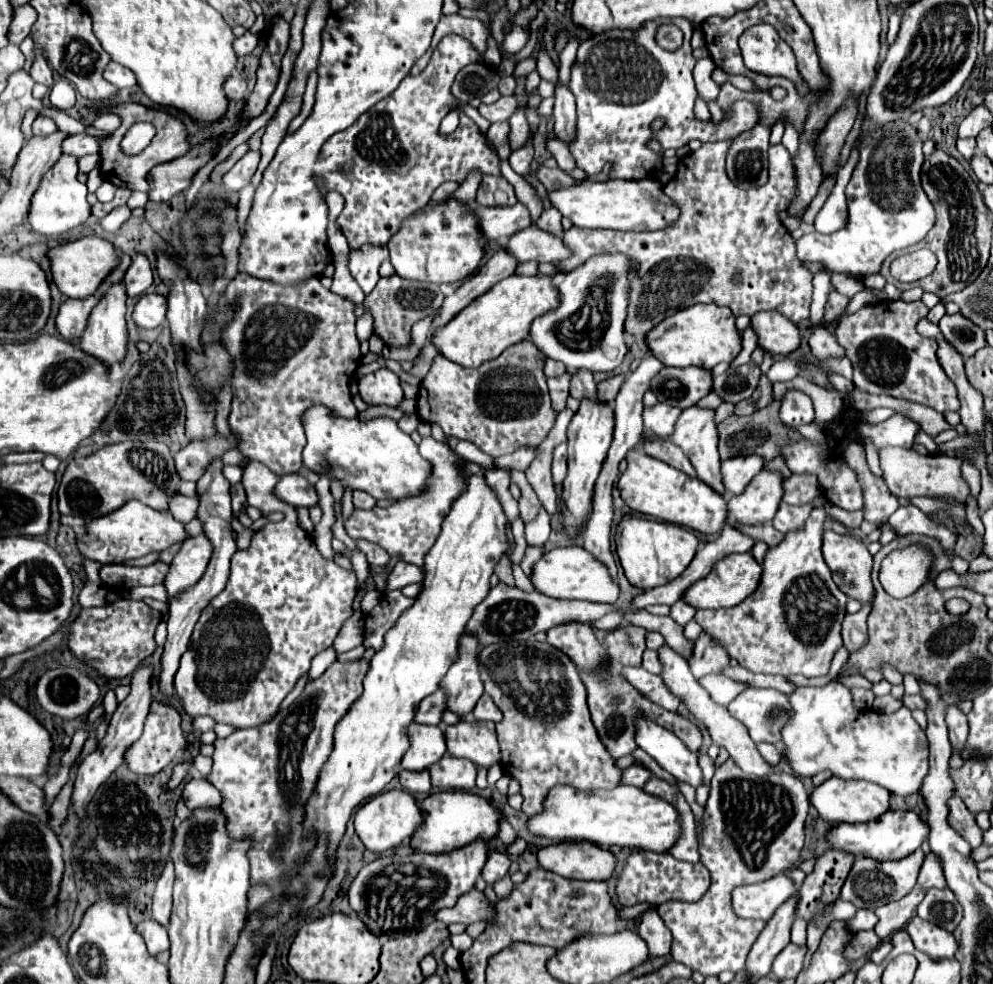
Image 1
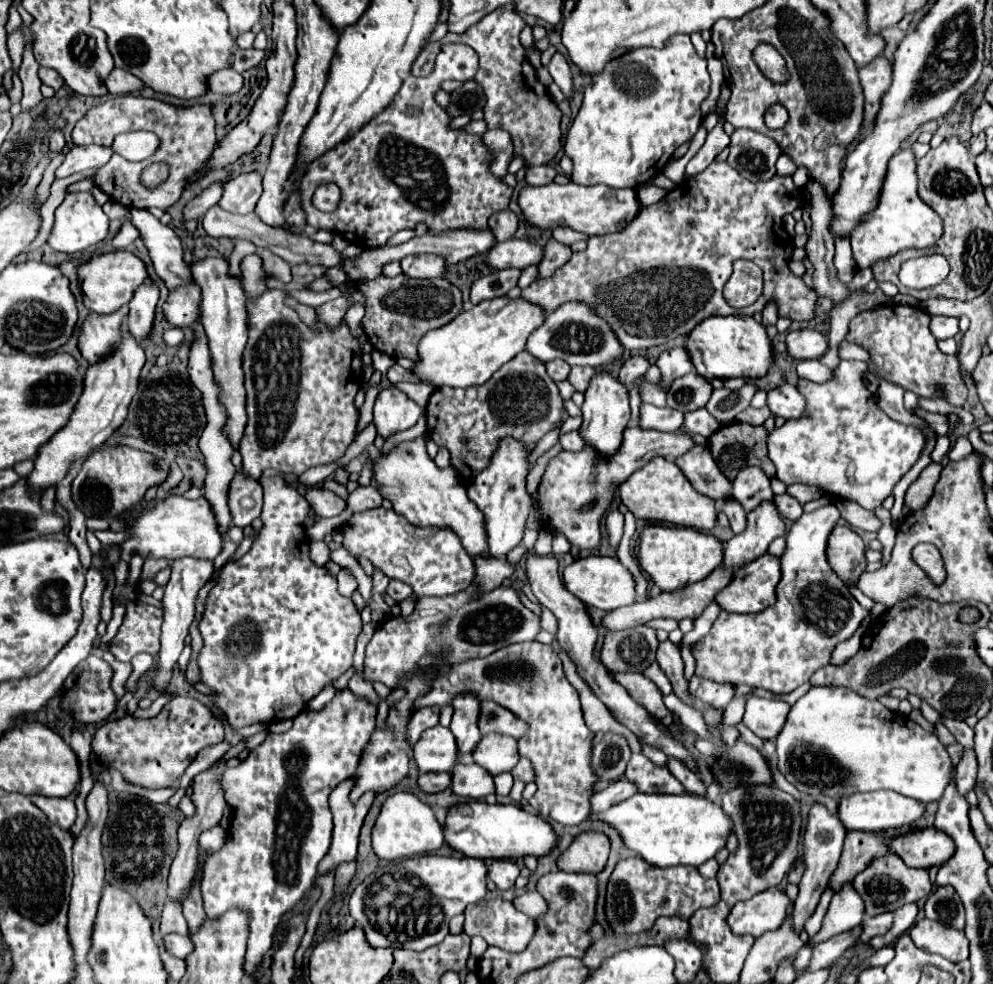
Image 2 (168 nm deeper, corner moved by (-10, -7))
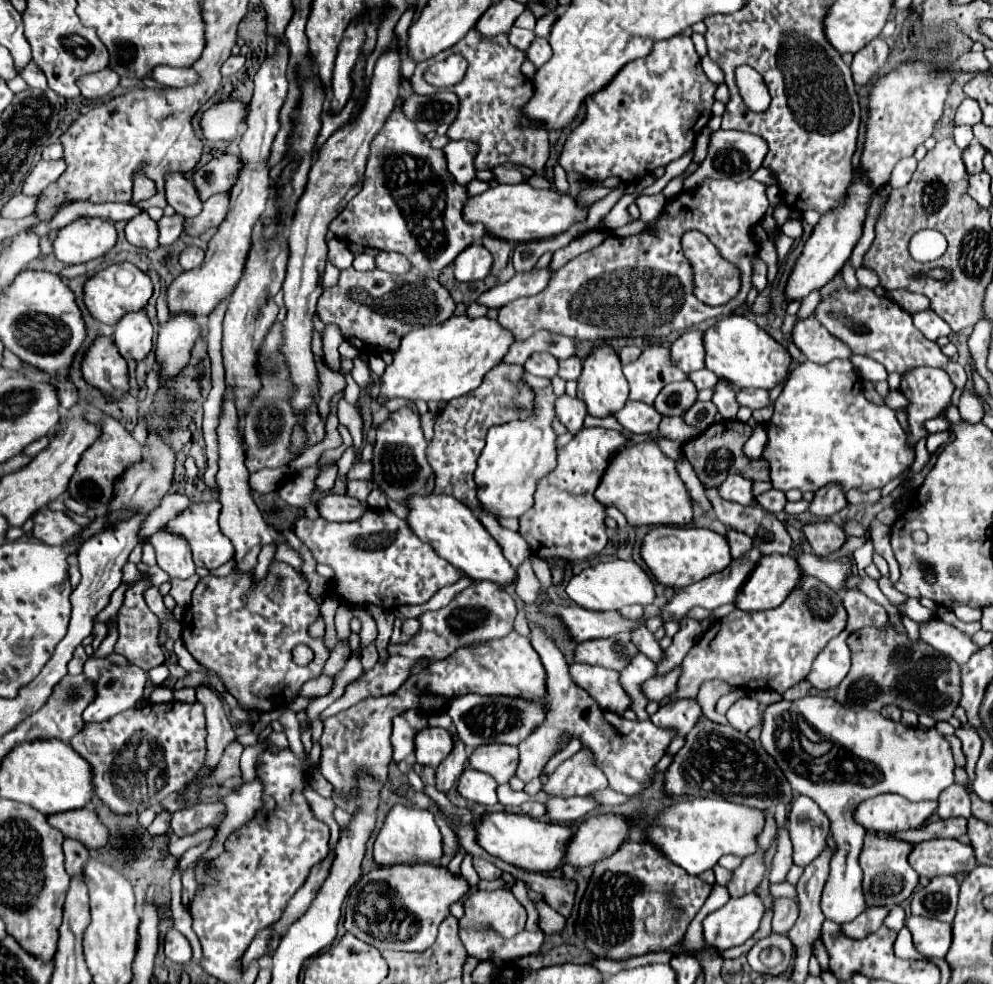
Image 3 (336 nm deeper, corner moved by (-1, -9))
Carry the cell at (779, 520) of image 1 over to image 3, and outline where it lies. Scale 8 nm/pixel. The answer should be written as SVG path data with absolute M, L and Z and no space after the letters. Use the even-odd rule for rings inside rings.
M772 488L772 490L756 496L756 502L758 502L764 510L768 510L768 512L772 512L772 514L780 514L780 512L784 510L784 506L786 506L786 496L784 496L784 492Z

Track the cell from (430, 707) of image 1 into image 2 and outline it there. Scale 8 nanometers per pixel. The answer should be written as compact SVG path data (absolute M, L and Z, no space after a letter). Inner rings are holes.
M439 706L419 708L407 724L407 742L415 744L421 736L421 732L427 728L433 728L435 724L439 724Z

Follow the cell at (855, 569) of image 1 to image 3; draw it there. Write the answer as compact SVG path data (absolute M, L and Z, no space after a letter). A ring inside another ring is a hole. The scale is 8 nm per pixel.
M818 520L818 522L806 524L804 536L810 542L812 552L820 558L826 558L832 552L838 552L846 542L844 530L830 520Z

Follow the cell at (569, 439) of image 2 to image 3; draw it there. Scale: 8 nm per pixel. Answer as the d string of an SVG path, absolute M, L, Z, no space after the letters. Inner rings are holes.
M566 394L556 400L556 418L568 428L570 434L576 434L578 430L582 430L584 416L586 416L586 408L582 400L570 398Z

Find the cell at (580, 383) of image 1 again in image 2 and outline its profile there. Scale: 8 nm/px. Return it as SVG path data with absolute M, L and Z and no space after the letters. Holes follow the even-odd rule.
M573 366L567 380L571 382L571 386L575 390L585 392L587 390L587 384L589 384L589 380L591 380L593 374L595 374L595 368L591 368L591 366Z

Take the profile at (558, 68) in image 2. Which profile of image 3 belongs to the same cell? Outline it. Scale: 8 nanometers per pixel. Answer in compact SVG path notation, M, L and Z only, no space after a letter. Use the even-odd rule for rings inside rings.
M536 38L528 50L528 58L532 60L532 64L536 68L542 66L546 60L550 60L550 54L552 54L552 50L550 50L550 44L546 38Z

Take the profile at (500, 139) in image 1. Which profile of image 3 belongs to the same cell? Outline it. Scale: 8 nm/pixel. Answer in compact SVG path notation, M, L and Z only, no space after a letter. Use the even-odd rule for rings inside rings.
M452 140L444 146L446 152L446 162L450 174L456 178L460 184L468 184L470 180L476 178L476 166L474 166L474 154L478 154L478 146L466 140Z

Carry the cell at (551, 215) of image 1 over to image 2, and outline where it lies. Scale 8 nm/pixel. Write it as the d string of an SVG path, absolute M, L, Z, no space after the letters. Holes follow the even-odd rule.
M551 238L547 244L545 244L545 254L543 254L543 260L539 262L539 276L537 280L543 280L543 278L549 278L553 276L553 272L557 268L561 268L569 258L571 258L571 248L569 246L563 246L559 244L555 238Z

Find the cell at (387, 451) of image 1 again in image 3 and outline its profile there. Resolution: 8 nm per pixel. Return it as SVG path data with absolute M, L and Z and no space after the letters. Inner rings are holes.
M416 494L410 498L410 502L404 504L408 508L406 524L410 530L472 580L492 580L504 588L516 578L516 572L504 558L500 546L494 542L494 538L490 538L490 534L486 534L486 528L468 510L468 506L462 506L462 502L456 498L444 494Z

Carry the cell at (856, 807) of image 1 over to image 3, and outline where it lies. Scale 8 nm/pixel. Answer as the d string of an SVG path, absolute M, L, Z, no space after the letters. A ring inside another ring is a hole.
M880 794L858 804L854 820L866 830L900 832L920 828L936 810L936 802L910 802L898 794Z

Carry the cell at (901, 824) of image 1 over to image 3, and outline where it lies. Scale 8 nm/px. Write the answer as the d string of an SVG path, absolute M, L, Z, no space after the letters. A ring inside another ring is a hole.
M926 840L914 846L908 858L910 866L918 872L918 876L934 878L944 874L958 874L964 870L974 870L976 858L970 844L962 844L960 840Z

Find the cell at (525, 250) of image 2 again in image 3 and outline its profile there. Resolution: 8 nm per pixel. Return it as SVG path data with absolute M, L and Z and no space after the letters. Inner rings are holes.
M472 244L454 260L454 276L460 282L482 280L492 270L492 264L494 258L490 258L490 252L482 244Z

